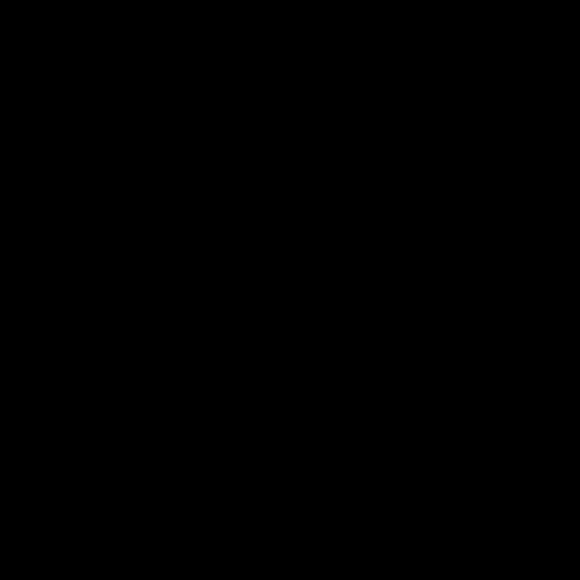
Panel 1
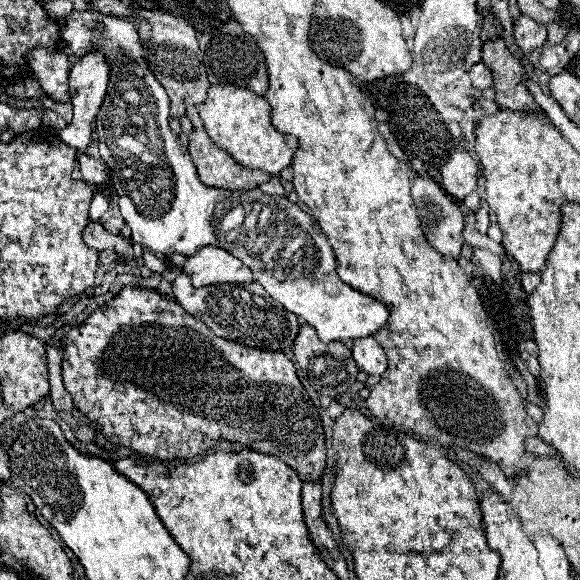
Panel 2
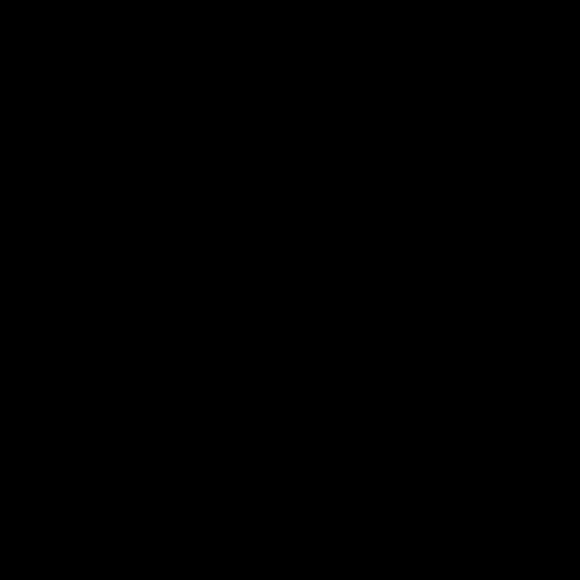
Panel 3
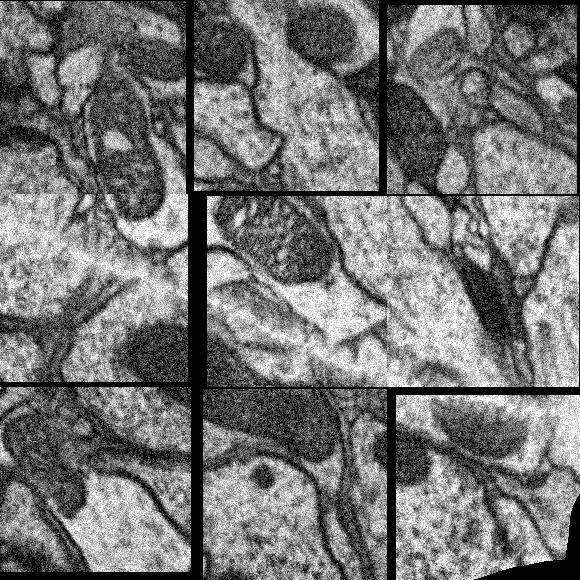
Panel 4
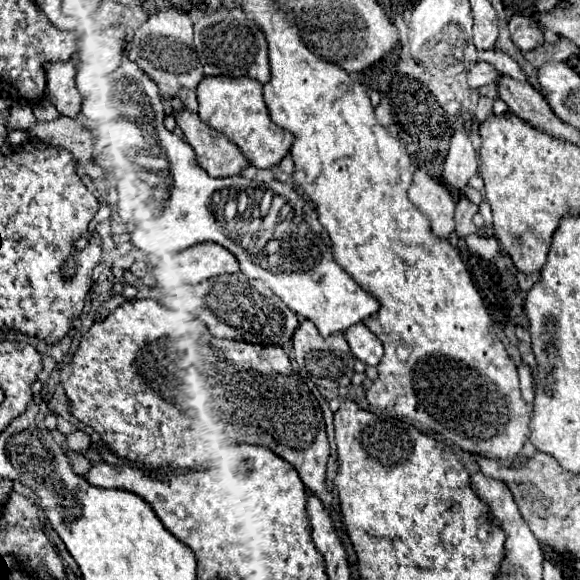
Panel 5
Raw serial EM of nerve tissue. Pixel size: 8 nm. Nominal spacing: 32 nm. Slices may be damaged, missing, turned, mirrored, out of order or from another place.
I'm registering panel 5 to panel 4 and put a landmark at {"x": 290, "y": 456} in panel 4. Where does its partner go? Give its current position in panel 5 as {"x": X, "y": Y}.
{"x": 273, "y": 445}

